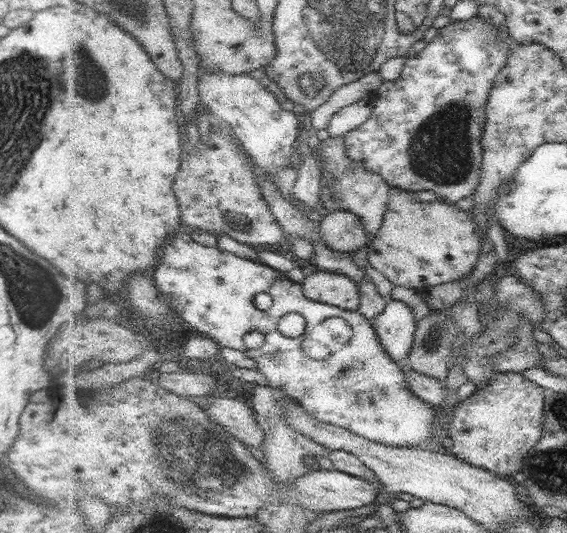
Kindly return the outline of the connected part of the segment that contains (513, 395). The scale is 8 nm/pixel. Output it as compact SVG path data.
M497 371L493 381L481 385L470 398L454 407L454 417L450 422L454 453L469 463L511 479L524 467L525 455L543 436L546 394L523 373Z

